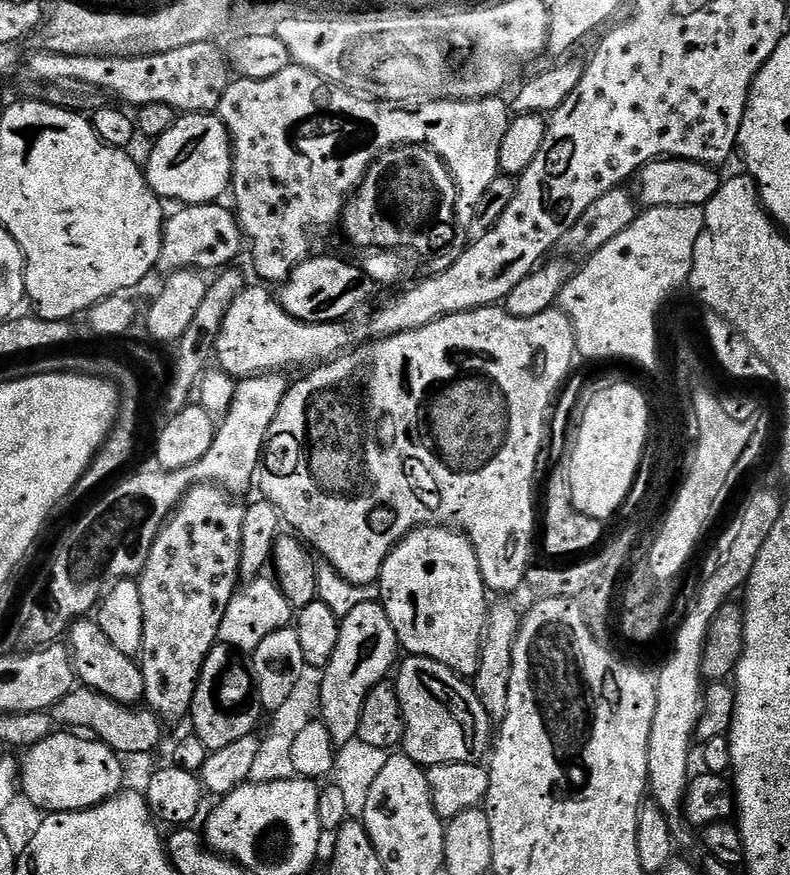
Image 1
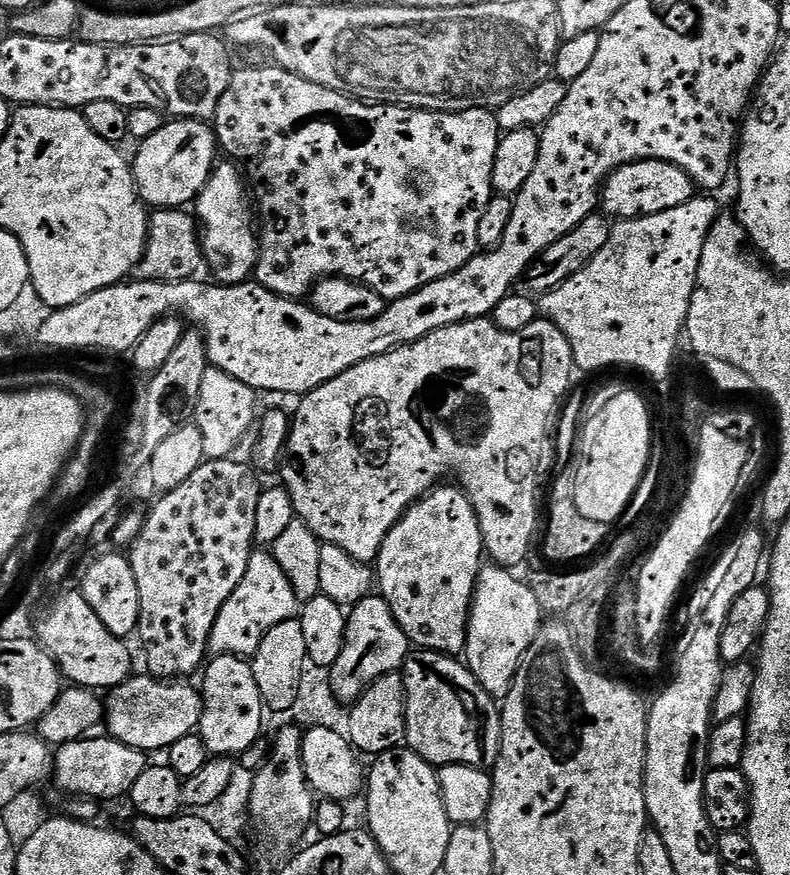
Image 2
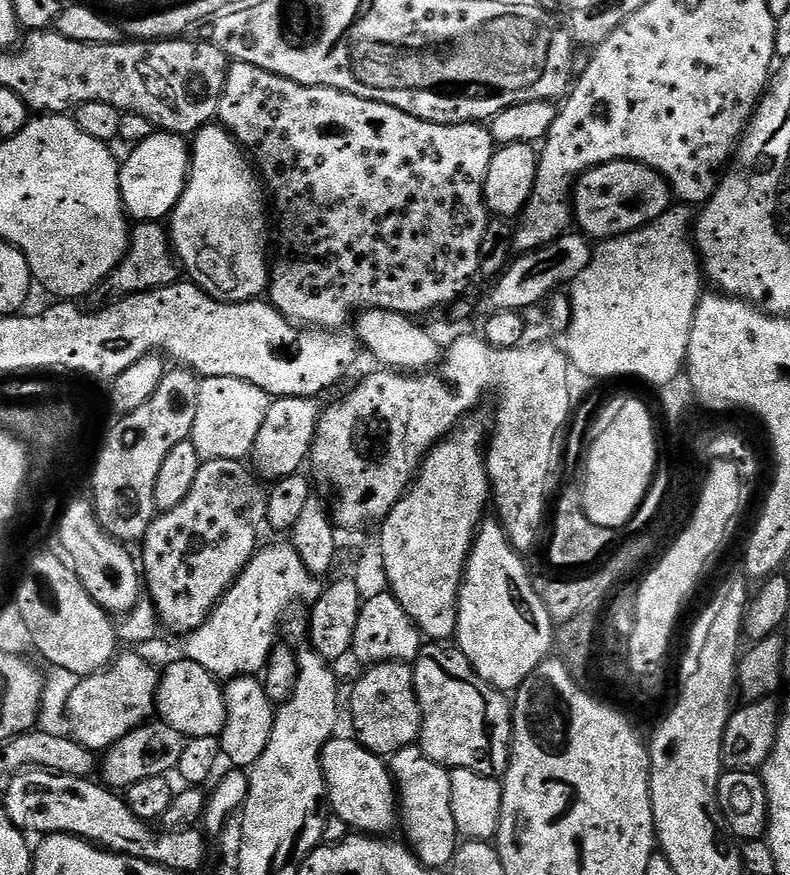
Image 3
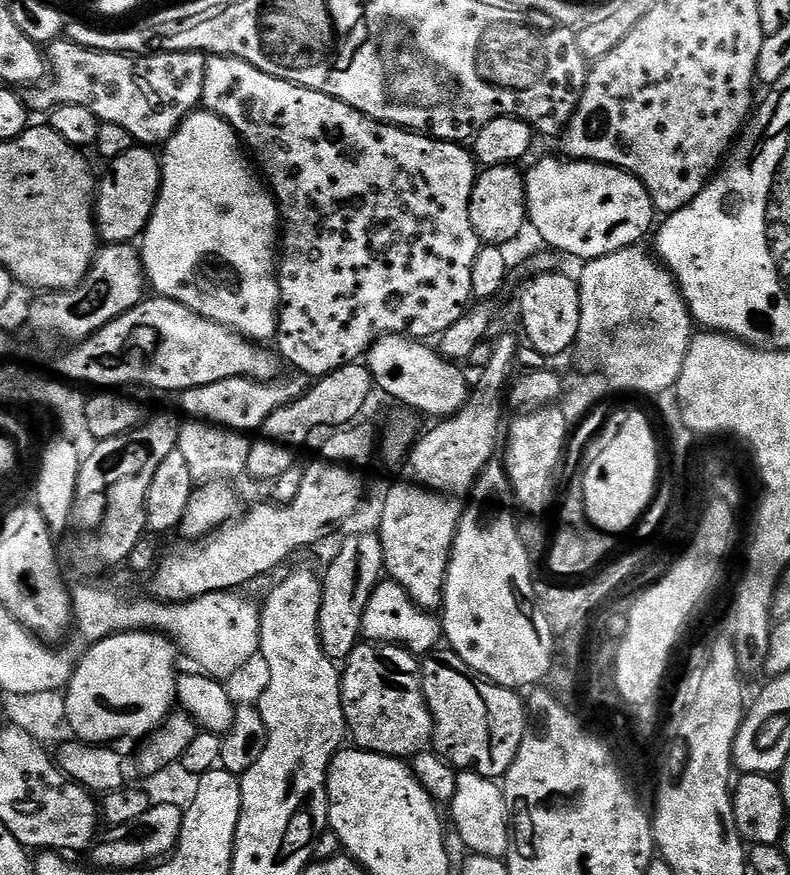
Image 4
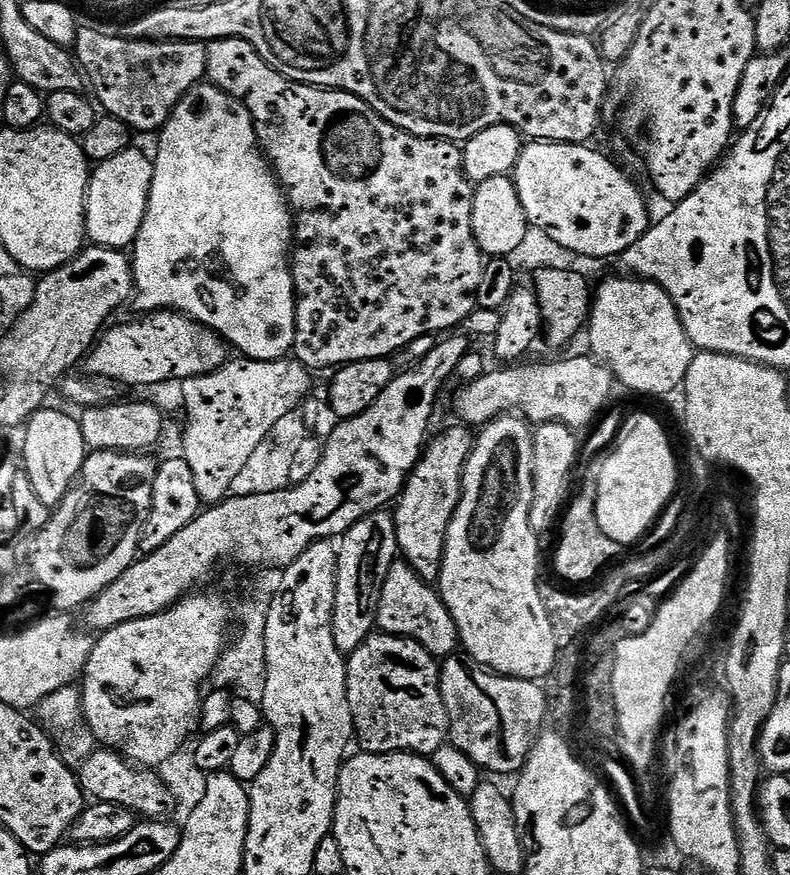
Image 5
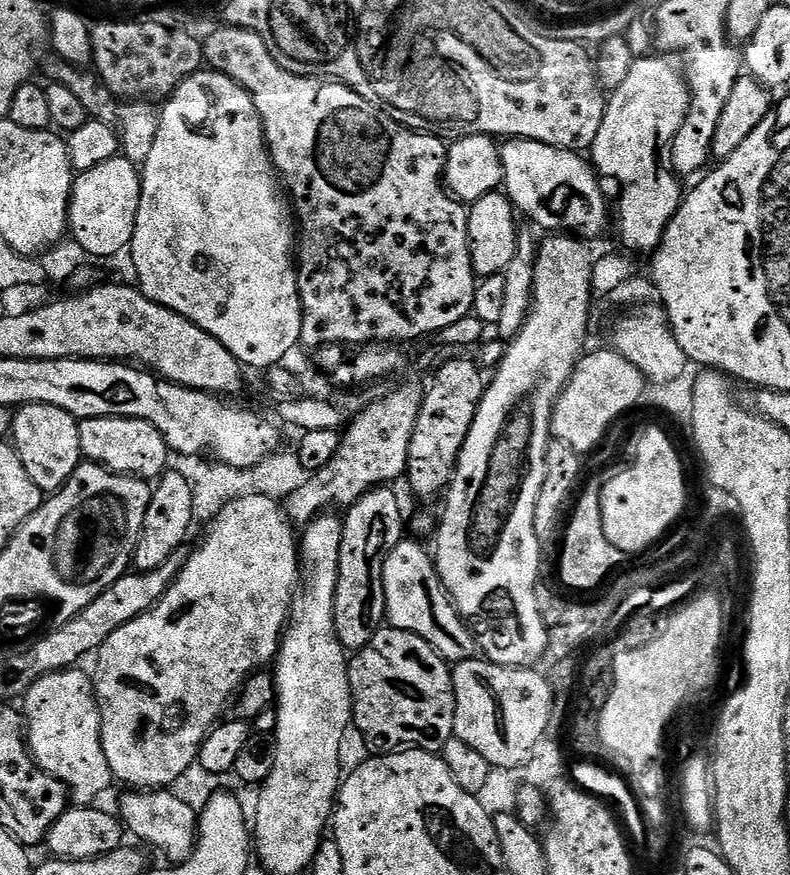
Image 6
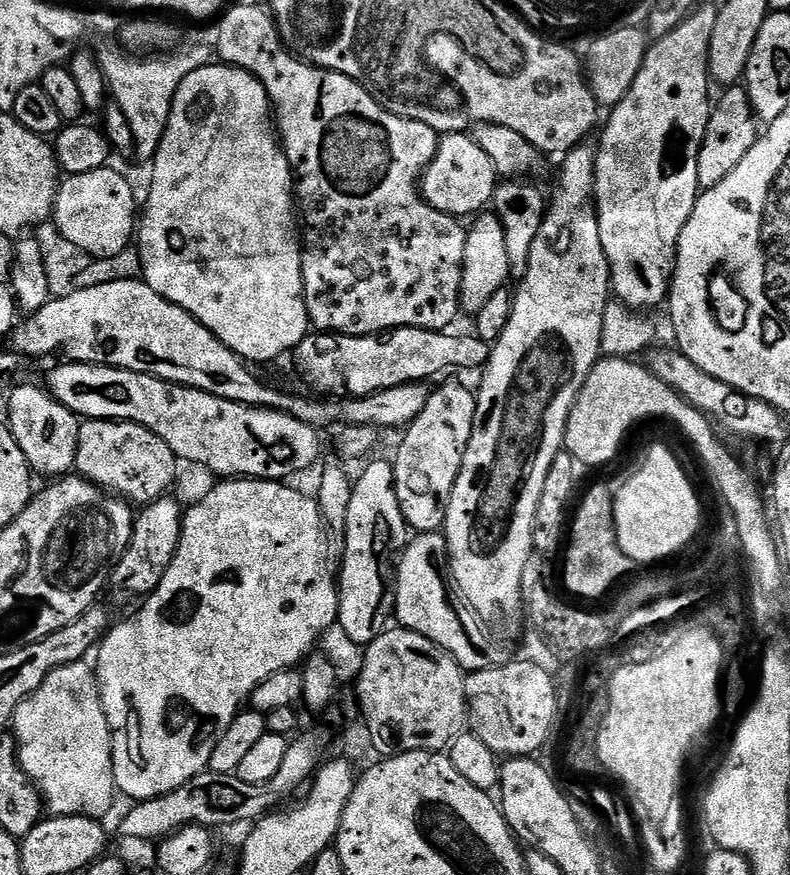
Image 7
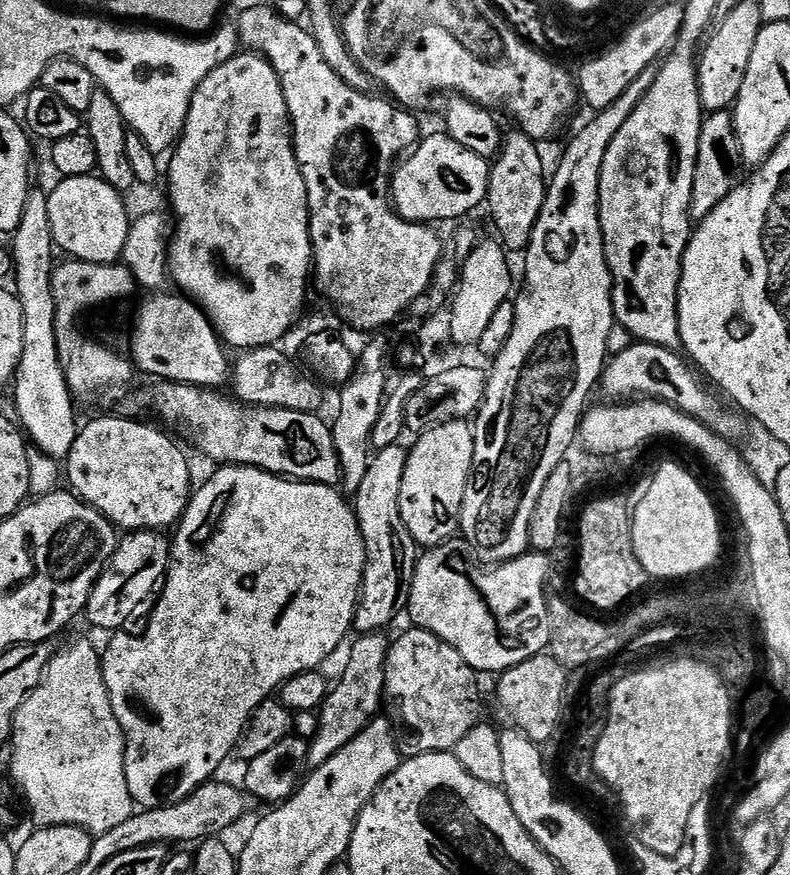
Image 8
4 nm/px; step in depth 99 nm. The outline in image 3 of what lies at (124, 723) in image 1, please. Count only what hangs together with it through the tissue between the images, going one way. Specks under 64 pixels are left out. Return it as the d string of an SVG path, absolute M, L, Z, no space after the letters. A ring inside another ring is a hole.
M180 658L180 660L174 661L165 672L161 671L159 673L154 712L157 717L160 715L159 719L162 723L174 730L178 730L185 738L219 737L224 732L226 720L223 687L218 679L203 669L198 662Z

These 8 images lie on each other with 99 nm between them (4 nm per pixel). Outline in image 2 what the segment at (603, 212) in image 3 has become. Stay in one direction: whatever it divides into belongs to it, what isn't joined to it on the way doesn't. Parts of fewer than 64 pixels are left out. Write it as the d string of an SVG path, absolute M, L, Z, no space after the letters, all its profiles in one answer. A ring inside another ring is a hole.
M635 160L633 164L624 164L621 168L616 168L604 181L603 211L617 221L633 220L650 214L662 214L662 210L674 210L674 206L682 206L682 202L691 200L697 192L691 176L686 175L678 166L661 160Z

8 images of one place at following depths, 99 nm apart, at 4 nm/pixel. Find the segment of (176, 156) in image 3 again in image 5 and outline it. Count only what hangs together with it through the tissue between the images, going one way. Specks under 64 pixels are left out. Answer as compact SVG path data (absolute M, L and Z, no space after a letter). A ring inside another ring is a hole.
M129 146L122 154L114 154L114 158L106 158L106 162L91 169L84 199L84 230L87 239L97 248L131 249L146 218L154 178L153 157L136 147Z

